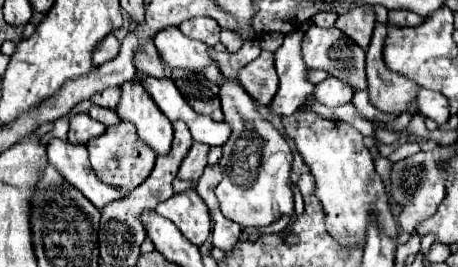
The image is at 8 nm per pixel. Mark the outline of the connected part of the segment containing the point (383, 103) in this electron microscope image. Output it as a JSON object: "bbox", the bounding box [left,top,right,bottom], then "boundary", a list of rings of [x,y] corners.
{"bbox":[366,23,418,113],"boundary":[[[378,23],[366,51],[366,75],[368,75],[368,95],[376,109],[384,113],[418,113],[418,85],[404,75],[392,73],[382,61],[382,49],[386,39],[386,25]]]}

